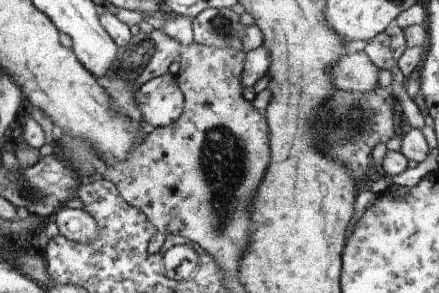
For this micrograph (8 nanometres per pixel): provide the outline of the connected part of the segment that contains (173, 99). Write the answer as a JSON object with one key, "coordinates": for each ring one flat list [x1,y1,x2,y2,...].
{"coordinates":[[170,73,142,85,135,94,135,101,152,129,175,123,184,114,186,106,178,77]]}

